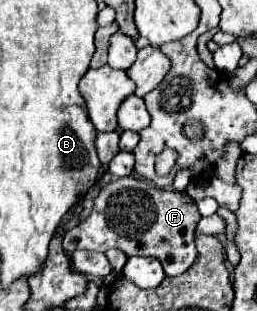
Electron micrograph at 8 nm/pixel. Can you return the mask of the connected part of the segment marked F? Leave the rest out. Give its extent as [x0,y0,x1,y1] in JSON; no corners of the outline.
[63,176,201,276]

